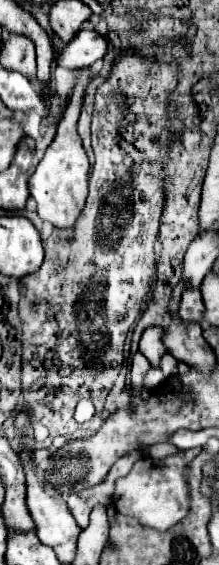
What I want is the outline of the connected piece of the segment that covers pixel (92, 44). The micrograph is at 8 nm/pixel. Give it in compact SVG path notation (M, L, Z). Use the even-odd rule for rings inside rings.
M82 27L72 41L68 41L58 57L58 65L66 67L66 69L82 69L82 67L90 67L92 63L96 63L98 59L104 57L106 53L106 39L102 35L98 35L94 29L86 29Z

